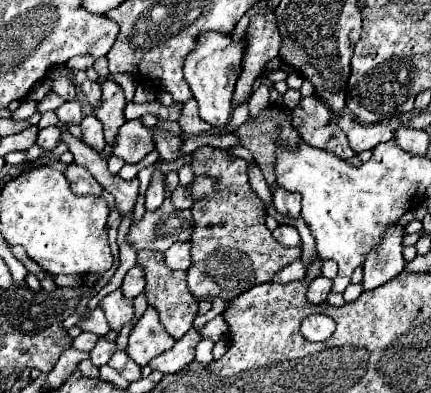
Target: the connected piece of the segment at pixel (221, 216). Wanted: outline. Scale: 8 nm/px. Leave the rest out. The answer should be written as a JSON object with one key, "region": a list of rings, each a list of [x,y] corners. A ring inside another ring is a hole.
{"region":[[[202,146],[192,156],[192,170],[196,176],[210,176],[216,180],[216,192],[194,204],[194,264],[188,270],[188,286],[198,302],[212,298],[230,302],[230,298],[240,296],[252,286],[270,282],[278,270],[300,258],[300,248],[284,248],[266,228],[267,212],[248,184],[248,164],[244,158],[230,156],[212,146]]]}

